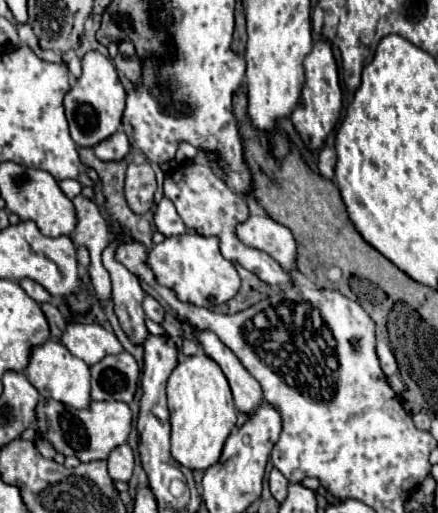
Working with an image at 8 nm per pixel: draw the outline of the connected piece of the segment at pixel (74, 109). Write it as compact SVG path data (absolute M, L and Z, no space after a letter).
M87 53L81 63L83 63L83 75L67 91L63 105L69 121L69 131L77 147L95 147L97 143L117 133L125 109L125 89L109 57L101 53Z

